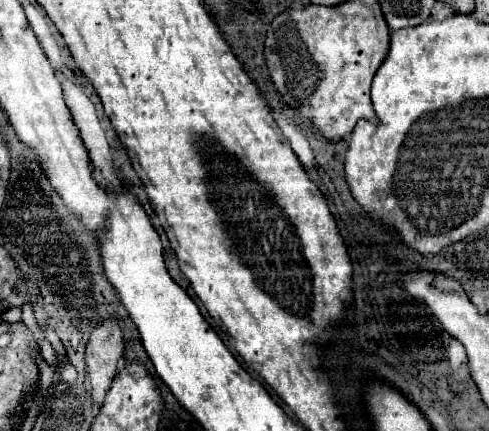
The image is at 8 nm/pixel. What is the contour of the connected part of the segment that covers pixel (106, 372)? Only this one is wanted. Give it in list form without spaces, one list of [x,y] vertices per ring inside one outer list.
[[[109,318],[105,324],[97,326],[91,332],[85,350],[87,376],[91,382],[91,400],[93,408],[99,410],[103,398],[117,374],[119,358],[123,356],[123,332],[115,318]]]

